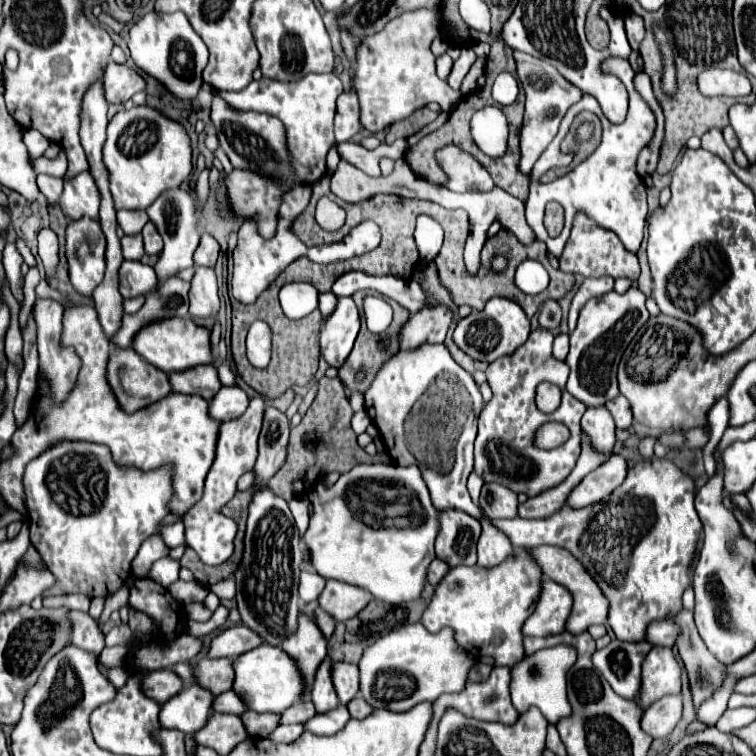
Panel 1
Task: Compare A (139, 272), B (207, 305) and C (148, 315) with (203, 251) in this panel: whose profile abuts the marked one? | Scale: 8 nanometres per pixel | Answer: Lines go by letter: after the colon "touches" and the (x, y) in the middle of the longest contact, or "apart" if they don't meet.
A: apart
B: touches (204, 265)
C: apart

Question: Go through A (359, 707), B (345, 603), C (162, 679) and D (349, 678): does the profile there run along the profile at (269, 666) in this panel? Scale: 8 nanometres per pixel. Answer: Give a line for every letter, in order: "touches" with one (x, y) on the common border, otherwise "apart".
A: apart
B: apart
C: apart
D: apart

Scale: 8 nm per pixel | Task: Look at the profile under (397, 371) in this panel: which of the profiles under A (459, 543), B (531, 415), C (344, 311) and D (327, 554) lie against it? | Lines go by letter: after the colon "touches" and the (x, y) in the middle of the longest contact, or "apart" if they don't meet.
A: touches (461, 511)
B: touches (476, 437)
C: apart
D: touches (429, 493)

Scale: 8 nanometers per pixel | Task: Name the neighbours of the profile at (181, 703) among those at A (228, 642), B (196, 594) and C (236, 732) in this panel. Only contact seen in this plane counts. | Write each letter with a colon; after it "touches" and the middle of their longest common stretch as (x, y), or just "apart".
A: apart
B: apart
C: touches (205, 724)

